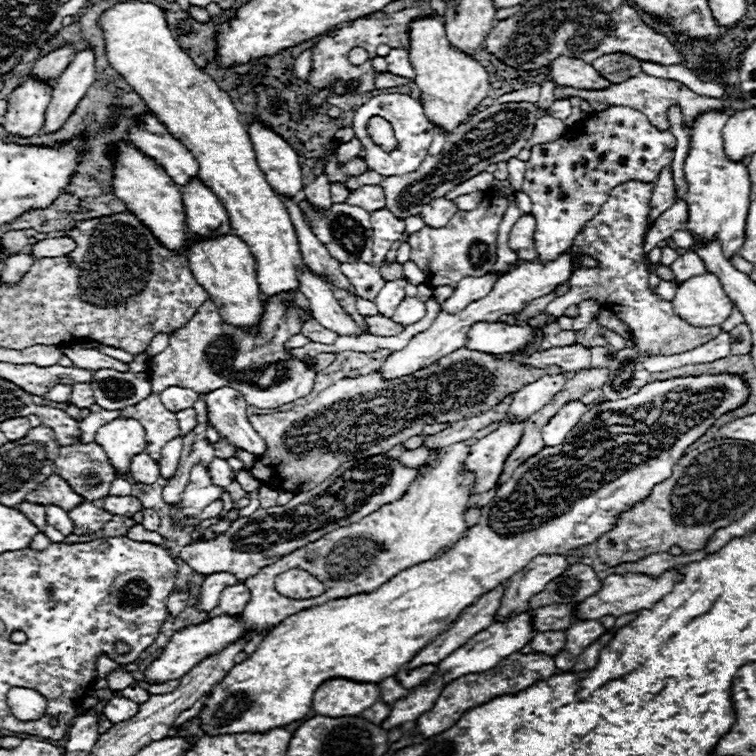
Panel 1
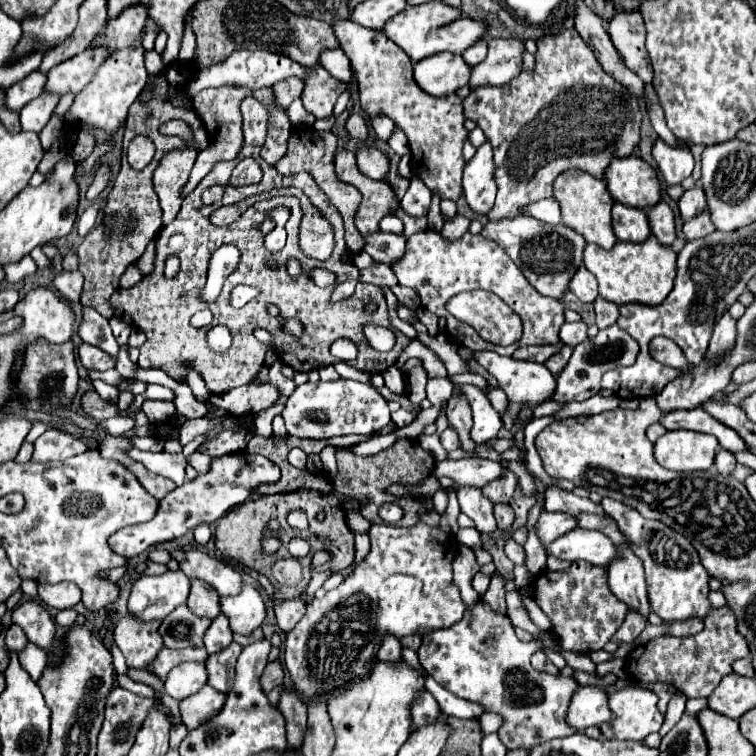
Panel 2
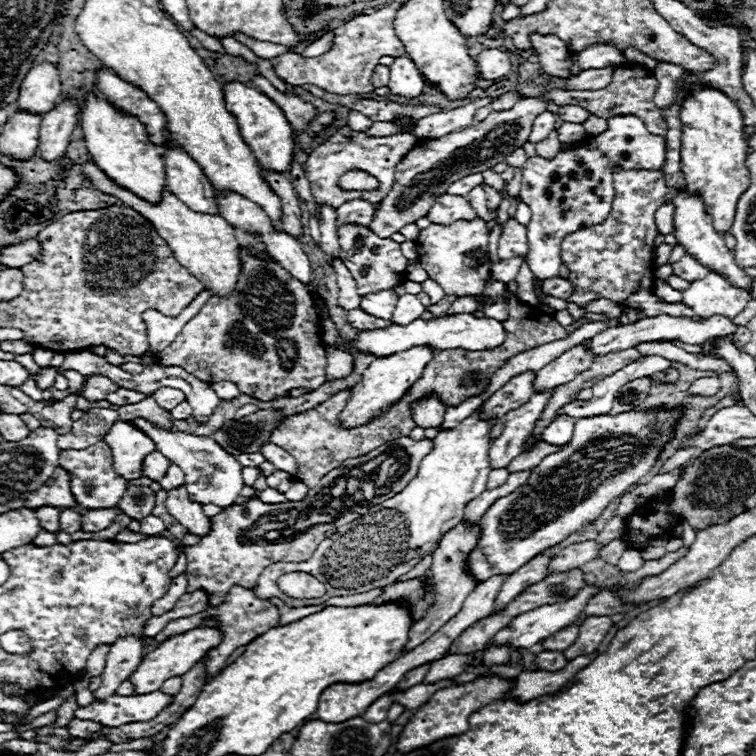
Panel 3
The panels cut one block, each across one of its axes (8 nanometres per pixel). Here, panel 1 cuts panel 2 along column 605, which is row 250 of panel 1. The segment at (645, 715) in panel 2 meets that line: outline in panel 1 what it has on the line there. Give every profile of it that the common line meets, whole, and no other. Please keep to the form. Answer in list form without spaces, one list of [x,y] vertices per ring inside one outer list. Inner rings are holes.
[[[702,112],[690,128],[690,152],[684,160],[684,176],[688,182],[688,230],[702,240],[718,238],[724,254],[730,258],[744,244],[744,216],[750,200],[750,176],[746,164],[728,160],[722,148],[722,126],[732,112]]]

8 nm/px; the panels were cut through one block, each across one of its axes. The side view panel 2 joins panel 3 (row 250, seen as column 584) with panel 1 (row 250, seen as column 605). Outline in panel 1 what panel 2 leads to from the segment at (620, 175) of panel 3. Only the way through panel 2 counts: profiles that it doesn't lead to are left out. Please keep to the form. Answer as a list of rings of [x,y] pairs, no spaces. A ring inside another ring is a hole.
[[[628,180],[620,186],[616,186],[604,204],[604,208],[588,220],[588,224],[582,228],[582,232],[576,236],[572,248],[568,250],[572,256],[594,256],[598,262],[596,268],[576,268],[572,272],[572,278],[568,280],[570,290],[558,298],[554,298],[544,314],[550,314],[554,318],[560,318],[564,310],[572,304],[580,304],[582,300],[596,300],[604,306],[624,306],[628,310],[622,310],[622,320],[630,326],[634,334],[634,344],[648,354],[680,354],[688,352],[720,334],[720,328],[708,326],[708,328],[696,328],[676,316],[672,302],[658,298],[648,284],[648,266],[644,262],[644,236],[650,230],[650,200],[652,200],[654,186],[650,182],[640,180]]]

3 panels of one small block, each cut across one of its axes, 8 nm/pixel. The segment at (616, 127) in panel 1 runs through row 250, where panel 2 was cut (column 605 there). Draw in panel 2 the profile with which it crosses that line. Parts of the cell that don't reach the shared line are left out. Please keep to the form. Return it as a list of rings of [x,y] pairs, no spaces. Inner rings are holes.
[[[574,528],[566,532],[566,536],[554,540],[554,544],[546,548],[546,554],[569,562],[584,560],[602,568],[618,556],[610,538],[606,538],[602,532],[584,528]]]

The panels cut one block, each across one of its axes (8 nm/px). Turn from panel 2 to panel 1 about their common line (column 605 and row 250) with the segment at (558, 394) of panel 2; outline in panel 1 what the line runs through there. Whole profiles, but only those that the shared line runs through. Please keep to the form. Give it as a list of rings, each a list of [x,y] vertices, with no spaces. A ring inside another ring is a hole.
[[[306,200],[300,202],[300,206],[304,208],[308,226],[316,232],[318,240],[322,244],[326,244],[328,252],[332,252],[332,256],[336,256],[336,260],[340,260],[340,264],[350,262],[350,264],[358,264],[358,262],[366,262],[372,264],[374,252],[372,252],[372,228],[370,228],[370,214],[364,208],[356,208],[350,204],[334,204],[330,208],[330,212],[322,218],[316,210],[310,208],[310,204]]]

